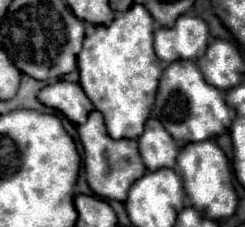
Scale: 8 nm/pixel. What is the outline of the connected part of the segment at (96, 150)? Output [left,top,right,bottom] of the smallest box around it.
[77,111,145,201]

